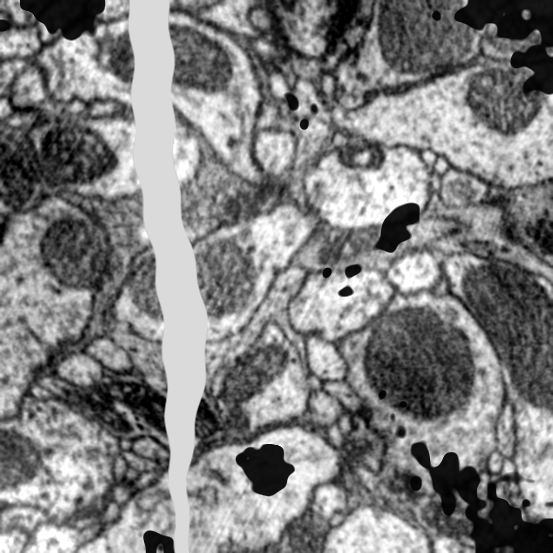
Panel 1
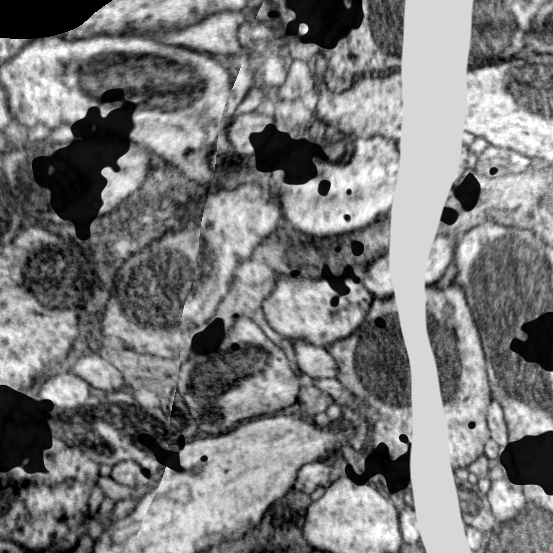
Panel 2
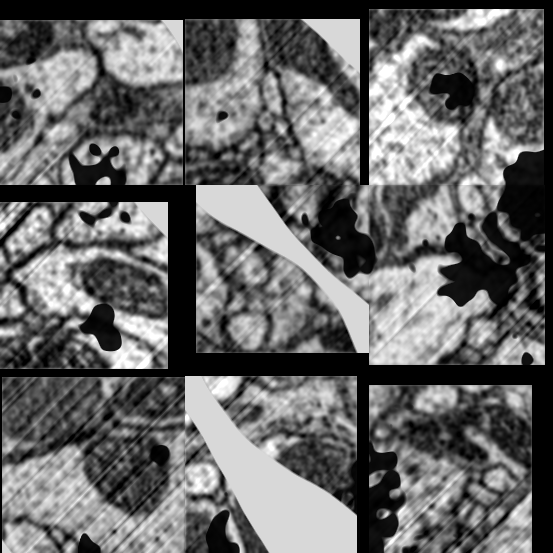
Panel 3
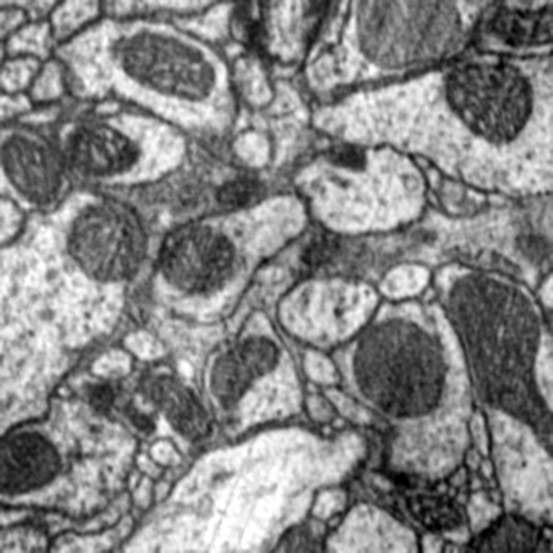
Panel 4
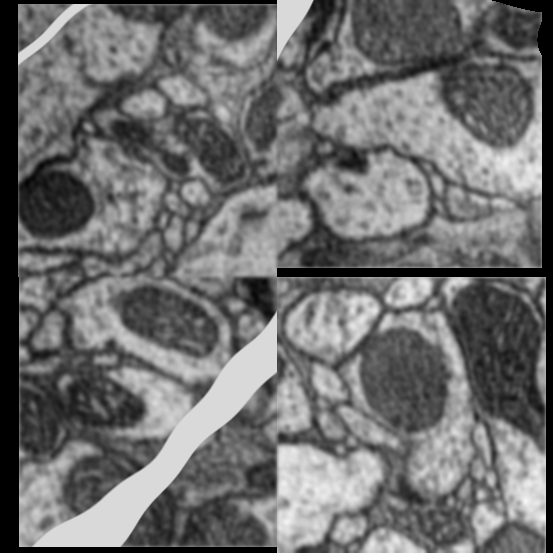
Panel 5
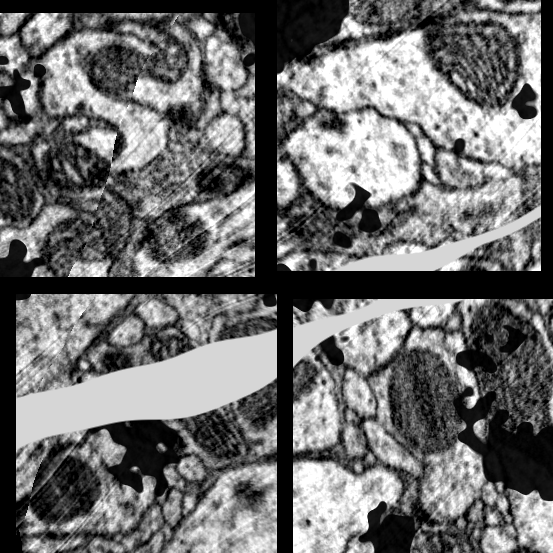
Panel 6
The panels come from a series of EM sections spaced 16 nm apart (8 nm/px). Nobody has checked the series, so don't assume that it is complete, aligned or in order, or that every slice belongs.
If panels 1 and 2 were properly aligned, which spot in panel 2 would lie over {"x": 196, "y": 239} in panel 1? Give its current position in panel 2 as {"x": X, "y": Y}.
{"x": 137, "y": 247}

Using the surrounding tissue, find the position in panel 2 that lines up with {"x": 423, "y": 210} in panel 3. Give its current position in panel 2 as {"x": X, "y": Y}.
{"x": 247, "y": 387}

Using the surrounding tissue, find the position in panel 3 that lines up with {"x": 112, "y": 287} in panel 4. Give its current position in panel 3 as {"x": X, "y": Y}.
{"x": 450, "y": 130}

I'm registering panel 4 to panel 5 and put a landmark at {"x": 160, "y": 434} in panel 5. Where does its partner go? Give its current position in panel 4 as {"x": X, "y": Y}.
{"x": 154, "y": 175}

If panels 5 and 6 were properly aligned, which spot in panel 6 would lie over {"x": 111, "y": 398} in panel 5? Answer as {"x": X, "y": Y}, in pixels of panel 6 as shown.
{"x": 82, "y": 163}

